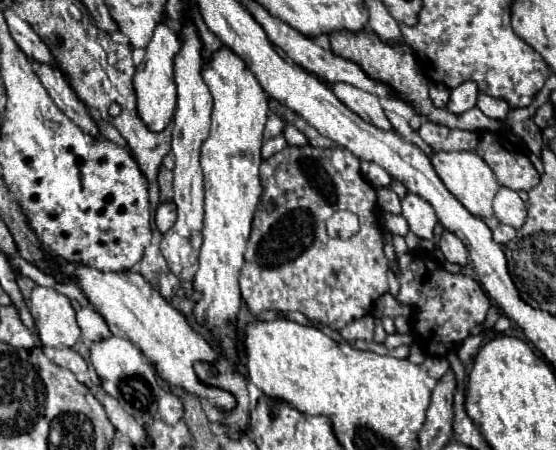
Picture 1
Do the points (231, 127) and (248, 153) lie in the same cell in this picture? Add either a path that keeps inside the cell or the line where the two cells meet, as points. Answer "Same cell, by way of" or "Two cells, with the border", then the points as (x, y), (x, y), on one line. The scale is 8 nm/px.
Same cell, by way of (238, 142)

